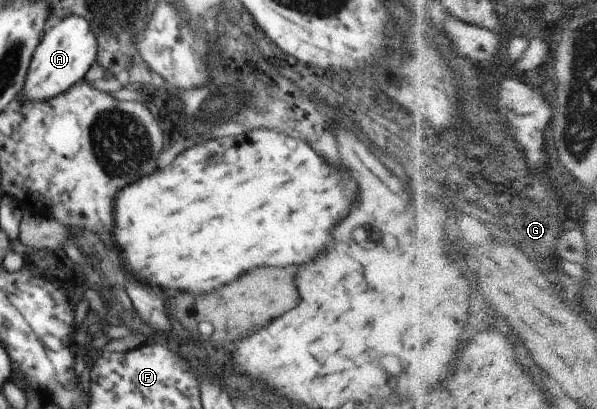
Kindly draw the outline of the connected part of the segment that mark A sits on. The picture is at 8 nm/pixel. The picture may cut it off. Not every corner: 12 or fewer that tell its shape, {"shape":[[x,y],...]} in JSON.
{"shape":[[68,16],[43,33],[19,97],[49,101],[96,62],[88,22]]}

